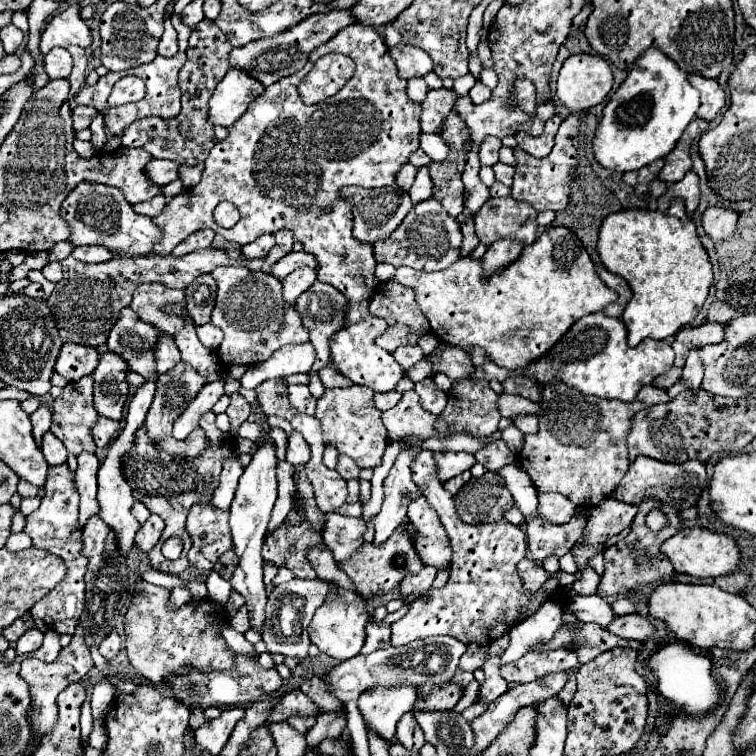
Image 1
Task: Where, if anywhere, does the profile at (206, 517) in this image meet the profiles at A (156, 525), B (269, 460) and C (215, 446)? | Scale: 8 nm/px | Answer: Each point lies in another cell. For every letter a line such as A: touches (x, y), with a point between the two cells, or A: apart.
A: apart
B: touches (229, 529)
C: touches (190, 549)

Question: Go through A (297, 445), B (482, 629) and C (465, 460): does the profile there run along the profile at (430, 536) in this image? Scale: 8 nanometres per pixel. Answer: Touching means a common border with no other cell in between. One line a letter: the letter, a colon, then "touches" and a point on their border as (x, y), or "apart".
A: apart
B: touches (442, 526)
C: apart

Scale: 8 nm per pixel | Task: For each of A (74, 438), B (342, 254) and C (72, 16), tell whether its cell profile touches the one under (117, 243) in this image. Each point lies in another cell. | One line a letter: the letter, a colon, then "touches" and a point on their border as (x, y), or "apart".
A: apart
B: touches (161, 234)
C: apart

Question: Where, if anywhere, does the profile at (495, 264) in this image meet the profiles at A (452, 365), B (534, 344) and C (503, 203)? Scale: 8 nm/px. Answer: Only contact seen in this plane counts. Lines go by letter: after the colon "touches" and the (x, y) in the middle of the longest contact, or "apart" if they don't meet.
A: apart
B: touches (502, 267)
C: touches (508, 238)

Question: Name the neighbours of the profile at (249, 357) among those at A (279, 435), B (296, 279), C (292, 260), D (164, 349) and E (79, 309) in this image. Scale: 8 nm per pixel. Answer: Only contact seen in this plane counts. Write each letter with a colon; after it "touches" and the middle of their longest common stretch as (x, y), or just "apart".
A: apart
B: touches (283, 298)
C: touches (276, 277)
D: apart
E: touches (235, 265)

